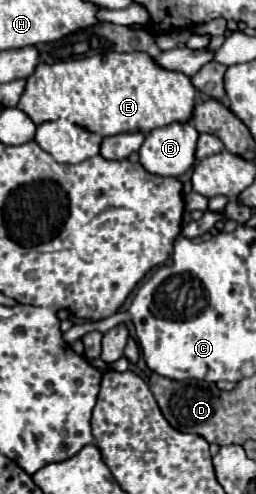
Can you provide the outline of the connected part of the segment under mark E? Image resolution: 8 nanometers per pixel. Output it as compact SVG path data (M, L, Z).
M133 51L133 53L99 53L85 59L73 59L65 63L39 63L37 71L27 79L25 91L17 103L17 109L21 109L35 125L57 121L57 119L69 119L75 125L81 125L93 133L99 133L101 137L117 135L117 133L149 133L151 129L165 127L175 121L187 121L191 119L191 111L195 107L195 87L187 75L181 75L179 71L163 69L155 63L155 59L149 53Z

